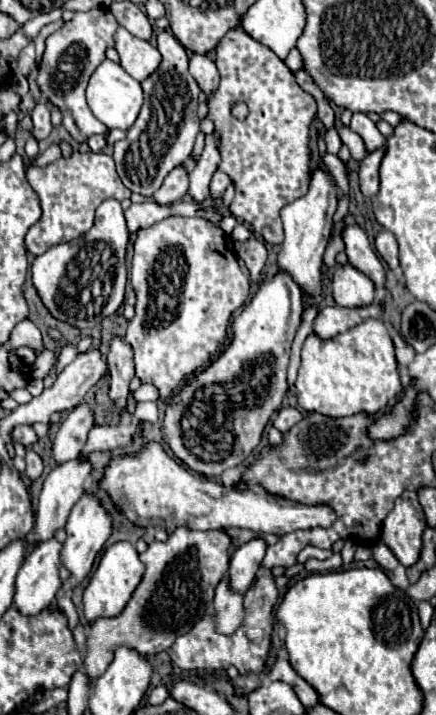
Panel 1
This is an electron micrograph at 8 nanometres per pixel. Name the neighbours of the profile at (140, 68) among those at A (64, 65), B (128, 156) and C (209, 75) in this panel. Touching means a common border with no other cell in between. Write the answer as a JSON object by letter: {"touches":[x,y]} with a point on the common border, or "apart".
{"A":{"touches":[113,36]},"B":{"touches":[158,65]},"C":"apart"}

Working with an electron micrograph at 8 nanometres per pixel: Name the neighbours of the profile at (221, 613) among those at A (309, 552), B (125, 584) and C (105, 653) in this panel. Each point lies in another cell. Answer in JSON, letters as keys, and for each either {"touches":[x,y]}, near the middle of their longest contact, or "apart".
{"A":"apart","B":"apart","C":{"touches":[215,588]}}

